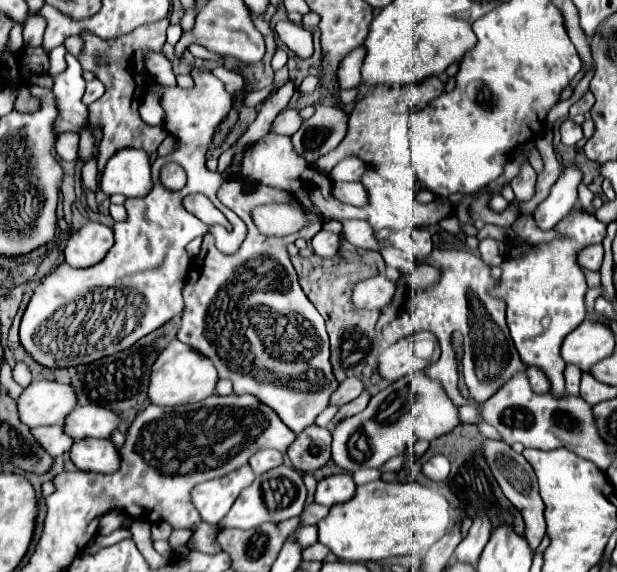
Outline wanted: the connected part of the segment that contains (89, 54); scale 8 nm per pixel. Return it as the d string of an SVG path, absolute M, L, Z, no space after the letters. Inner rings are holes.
M162 20L162 22L154 22L150 26L140 26L134 32L130 32L128 36L120 36L116 40L108 40L104 42L102 38L96 38L96 34L80 34L80 38L84 40L84 48L78 54L78 62L82 64L84 70L90 70L96 74L96 78L106 86L106 92L100 100L96 100L94 104L88 106L90 112L90 128L102 128L102 138L96 144L94 136L90 134L90 130L82 130L80 132L80 152L78 158L82 162L94 158L98 162L98 170L104 172L104 166L108 164L108 158L112 158L112 154L116 154L122 148L142 148L148 154L154 154L158 150L158 146L162 144L162 140L168 136L168 132L164 132L164 126L148 126L140 114L138 108L134 106L134 92L136 92L136 78L134 78L134 60L138 52L162 52L162 46L166 44L166 30L168 30L170 22ZM96 52L102 52L102 60L104 66L96 60Z

